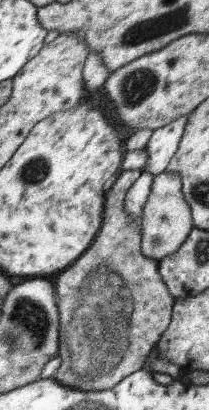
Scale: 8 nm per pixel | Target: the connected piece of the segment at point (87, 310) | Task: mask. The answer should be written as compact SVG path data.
M121 171L121 174L117 177L115 183L106 191L105 202L103 204L103 225L101 226L100 232L94 239L94 242L90 245L90 248L73 264L69 265L63 270L59 276L57 276L57 282L55 282L55 293L57 296L57 306L60 316L60 346L59 353L61 357L61 366L54 374L54 380L61 382L63 385L68 385L69 388L89 388L90 390L110 390L116 384L119 384L126 376L137 372L141 369L143 364L151 353L152 349L161 340L161 335L171 322L173 314L173 305L175 304L173 296L165 286L162 280L161 273L159 272L158 266L159 261L152 260L151 258L145 257L142 253L141 242L142 234L140 228L135 221L132 221L130 214L125 211L125 196L127 191L133 186L133 183L137 180L140 172L134 171Z

